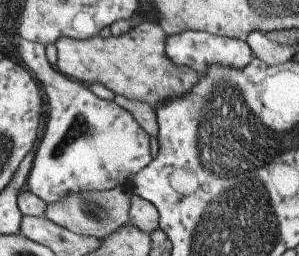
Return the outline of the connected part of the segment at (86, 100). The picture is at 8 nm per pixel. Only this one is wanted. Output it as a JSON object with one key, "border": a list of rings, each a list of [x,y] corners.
{"border":[[[24,39],[18,44],[21,60],[42,85],[47,113],[26,189],[48,204],[80,191],[131,188],[134,175],[152,160],[148,133],[115,101],[100,99],[88,85],[61,74],[48,61],[44,44]]]}

